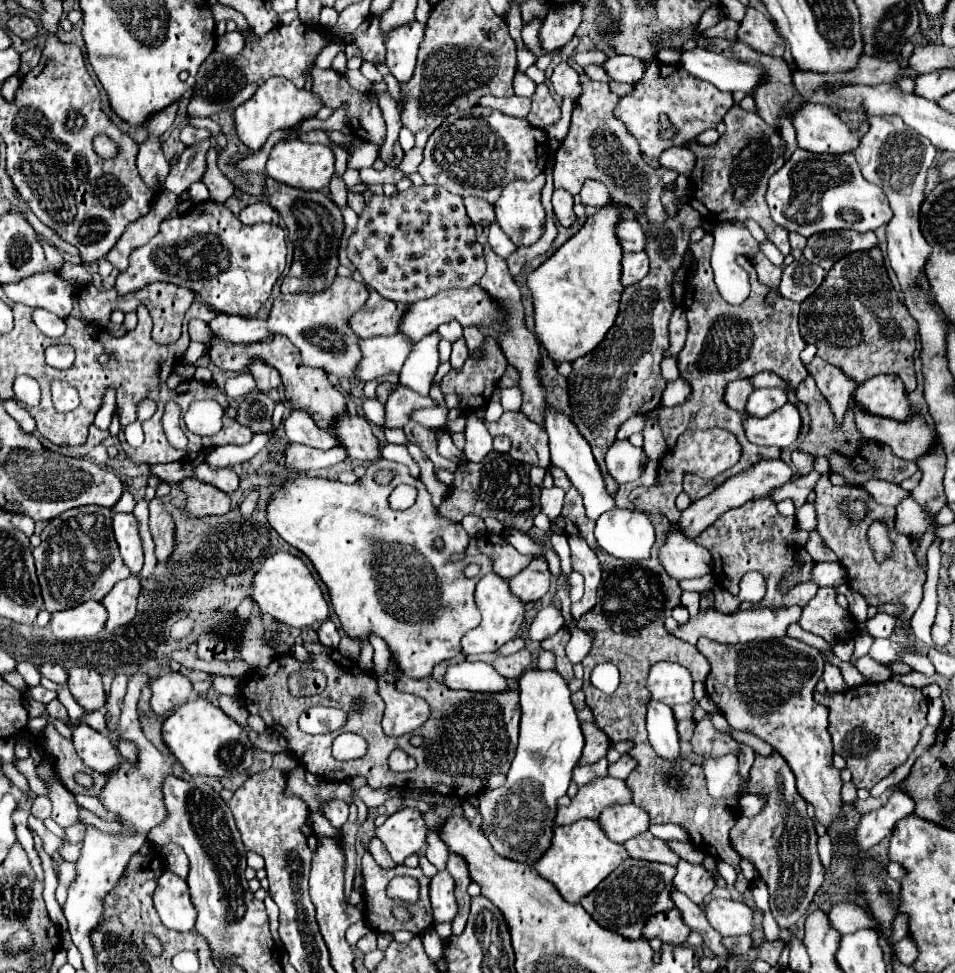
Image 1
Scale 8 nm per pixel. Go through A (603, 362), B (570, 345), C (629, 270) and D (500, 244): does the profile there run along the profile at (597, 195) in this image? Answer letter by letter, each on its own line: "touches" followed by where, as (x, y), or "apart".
A: touches (601, 183)
B: touches (602, 207)
C: apart
D: apart

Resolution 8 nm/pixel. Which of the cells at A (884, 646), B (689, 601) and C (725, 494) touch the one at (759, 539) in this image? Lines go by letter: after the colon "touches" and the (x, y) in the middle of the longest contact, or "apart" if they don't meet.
A: apart
B: apart
C: touches (728, 511)

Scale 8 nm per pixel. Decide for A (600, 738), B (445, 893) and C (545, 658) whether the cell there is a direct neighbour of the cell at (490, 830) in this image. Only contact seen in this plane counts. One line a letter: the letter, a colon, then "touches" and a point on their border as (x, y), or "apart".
A: touches (584, 743)
B: apart
C: touches (546, 670)

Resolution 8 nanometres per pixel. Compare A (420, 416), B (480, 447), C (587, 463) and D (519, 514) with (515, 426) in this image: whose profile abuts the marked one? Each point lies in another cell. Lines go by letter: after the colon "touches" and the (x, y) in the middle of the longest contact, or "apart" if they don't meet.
A: apart
B: touches (488, 430)
C: touches (548, 445)
D: touches (516, 459)

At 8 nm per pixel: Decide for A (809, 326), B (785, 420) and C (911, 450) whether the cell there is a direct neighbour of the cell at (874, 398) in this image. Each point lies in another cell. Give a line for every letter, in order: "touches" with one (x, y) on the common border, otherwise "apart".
A: touches (888, 373)
B: apart
C: touches (879, 415)

